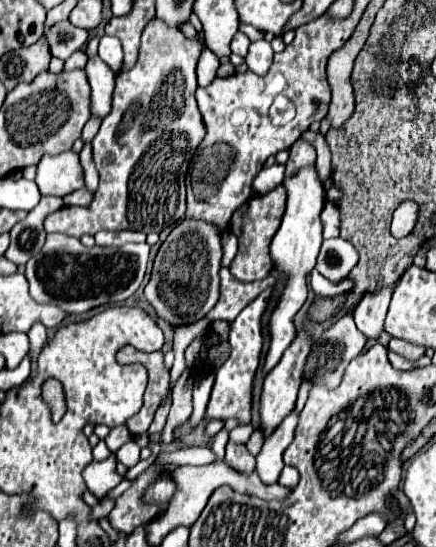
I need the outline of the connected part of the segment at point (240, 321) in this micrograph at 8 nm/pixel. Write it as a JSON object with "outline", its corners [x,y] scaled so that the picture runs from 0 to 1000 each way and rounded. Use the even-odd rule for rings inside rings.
{"outline":[[[631,525],[608,528],[585,550],[576,550],[530,590],[525,627],[530,627],[530,649],[525,656],[498,675],[493,682],[493,704],[484,715],[484,729],[475,740],[475,766],[548,766],[548,773],[576,770],[576,726],[580,726],[580,693],[585,678],[594,671],[599,638],[603,638],[603,594],[599,580],[612,565],[612,554],[622,547]]]}

